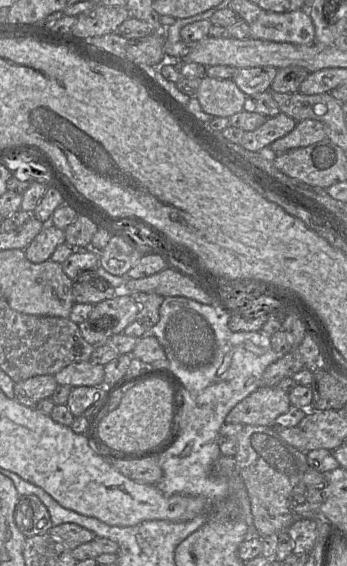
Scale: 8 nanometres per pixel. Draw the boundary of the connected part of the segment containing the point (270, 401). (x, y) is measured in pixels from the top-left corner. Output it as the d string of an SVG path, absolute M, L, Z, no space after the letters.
M259 387L232 408L225 423L271 426L290 405L289 395L277 387Z

